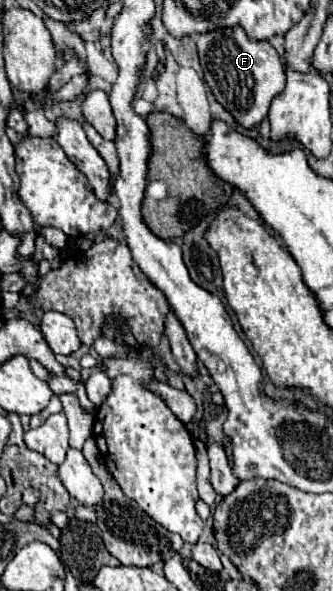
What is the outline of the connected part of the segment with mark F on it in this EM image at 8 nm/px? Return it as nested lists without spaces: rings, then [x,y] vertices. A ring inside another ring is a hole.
[[[242,27],[216,29],[204,35],[196,35],[194,41],[198,45],[206,83],[216,101],[226,111],[230,111],[236,123],[244,129],[260,127],[262,121],[268,117],[274,95],[280,95],[282,87],[286,85],[284,65],[276,49],[268,41],[250,41]]]

